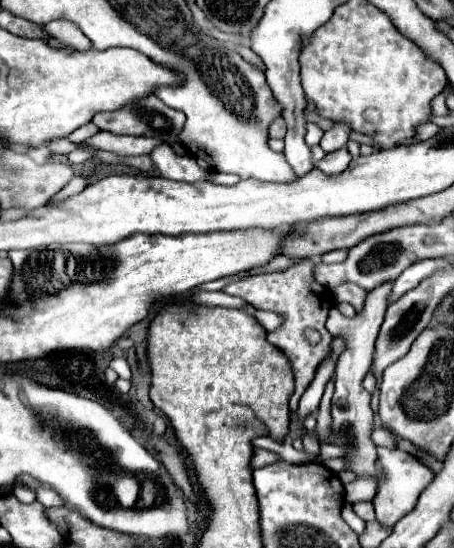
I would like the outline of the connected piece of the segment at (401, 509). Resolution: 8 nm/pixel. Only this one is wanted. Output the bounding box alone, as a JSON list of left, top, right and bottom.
[373,447,435,527]

